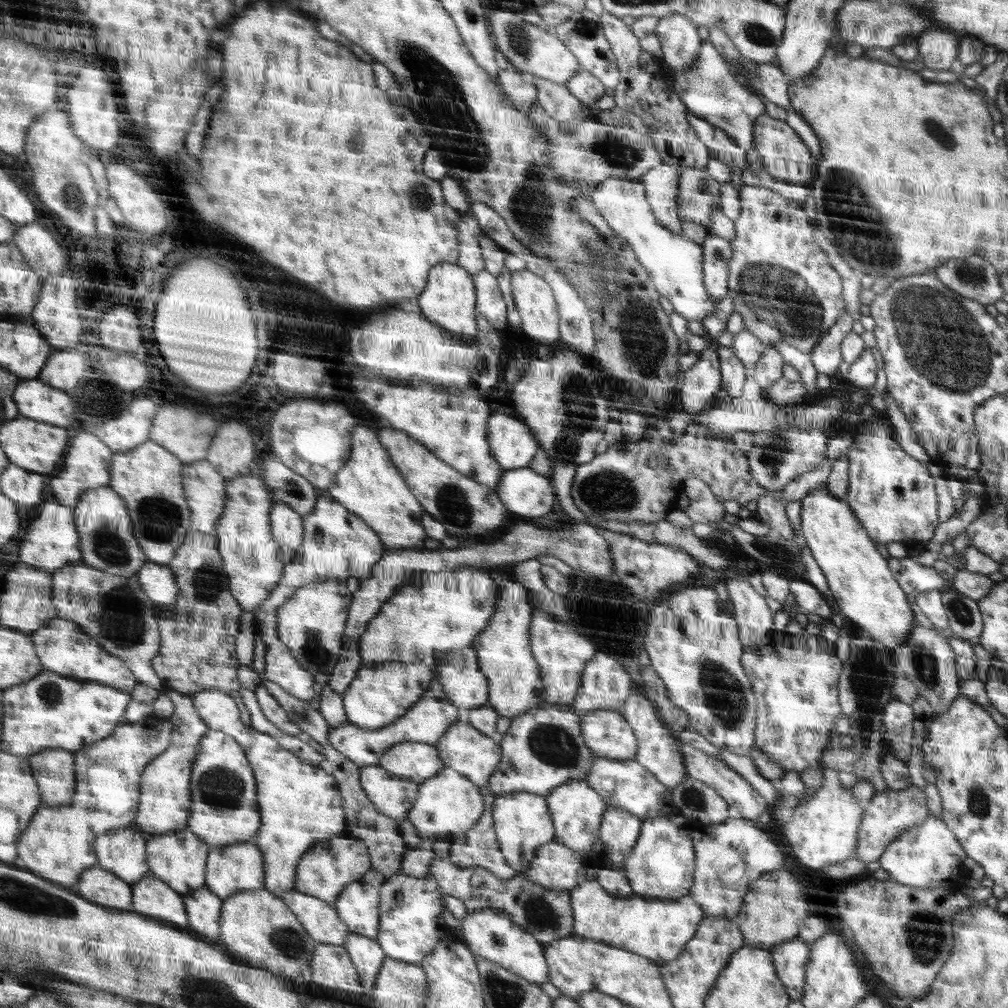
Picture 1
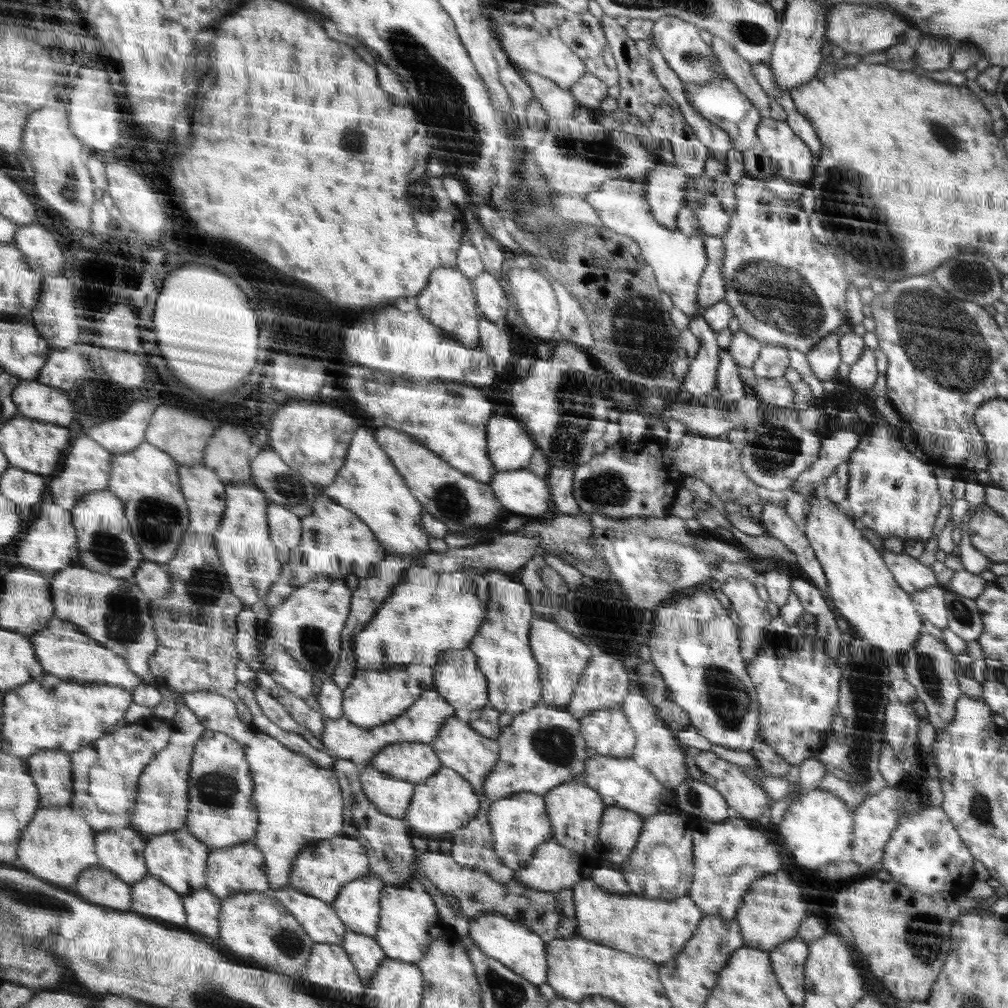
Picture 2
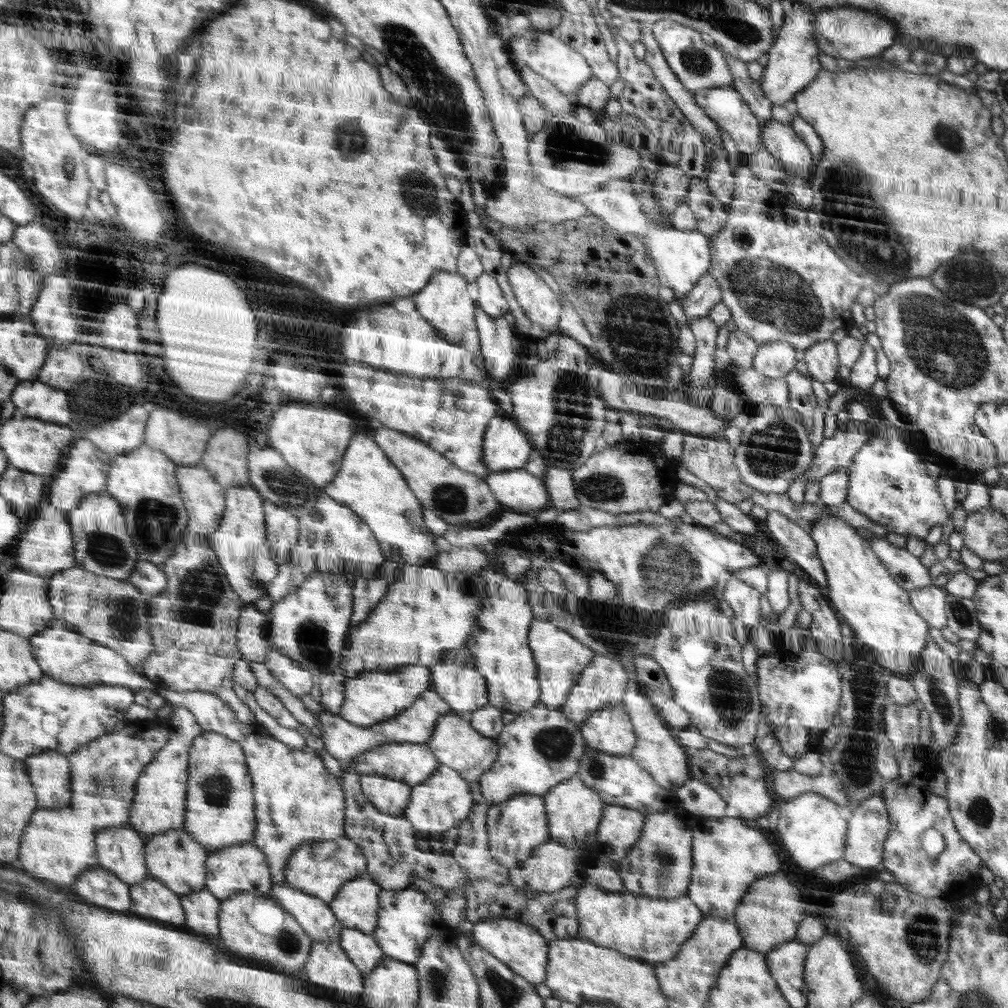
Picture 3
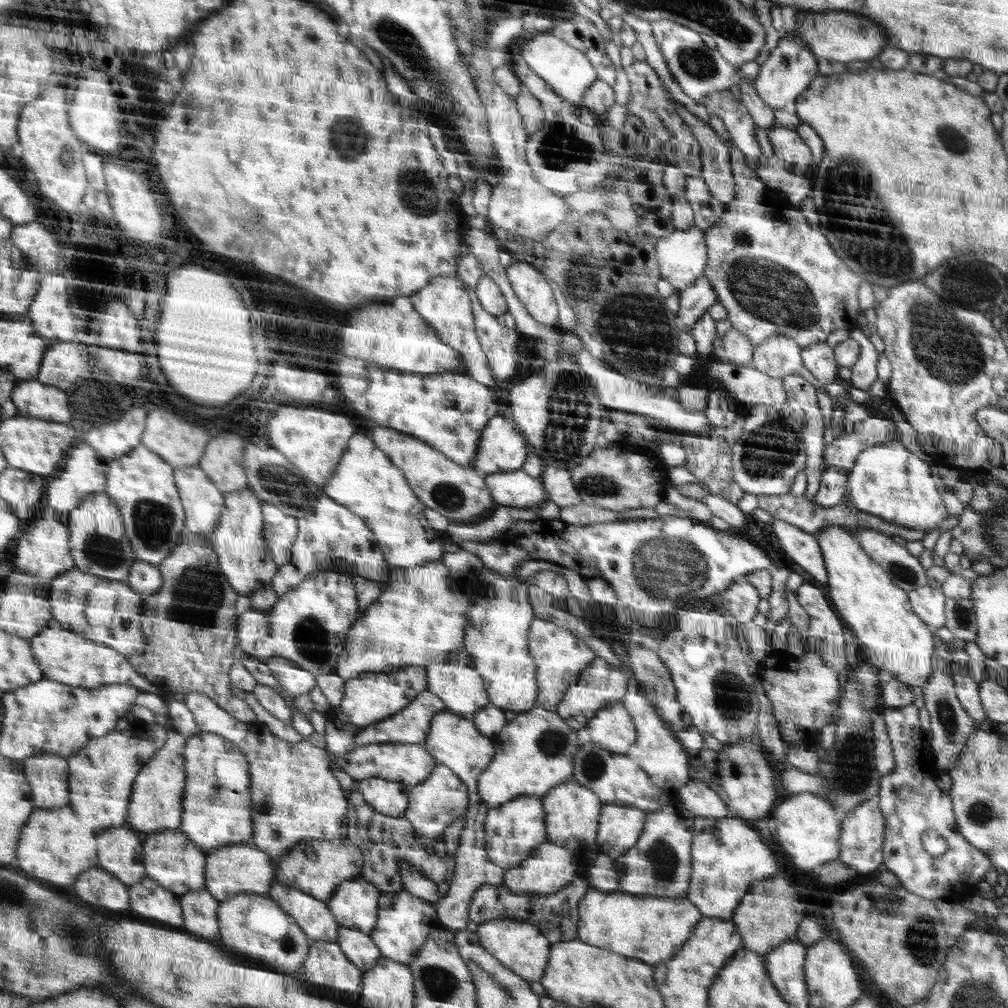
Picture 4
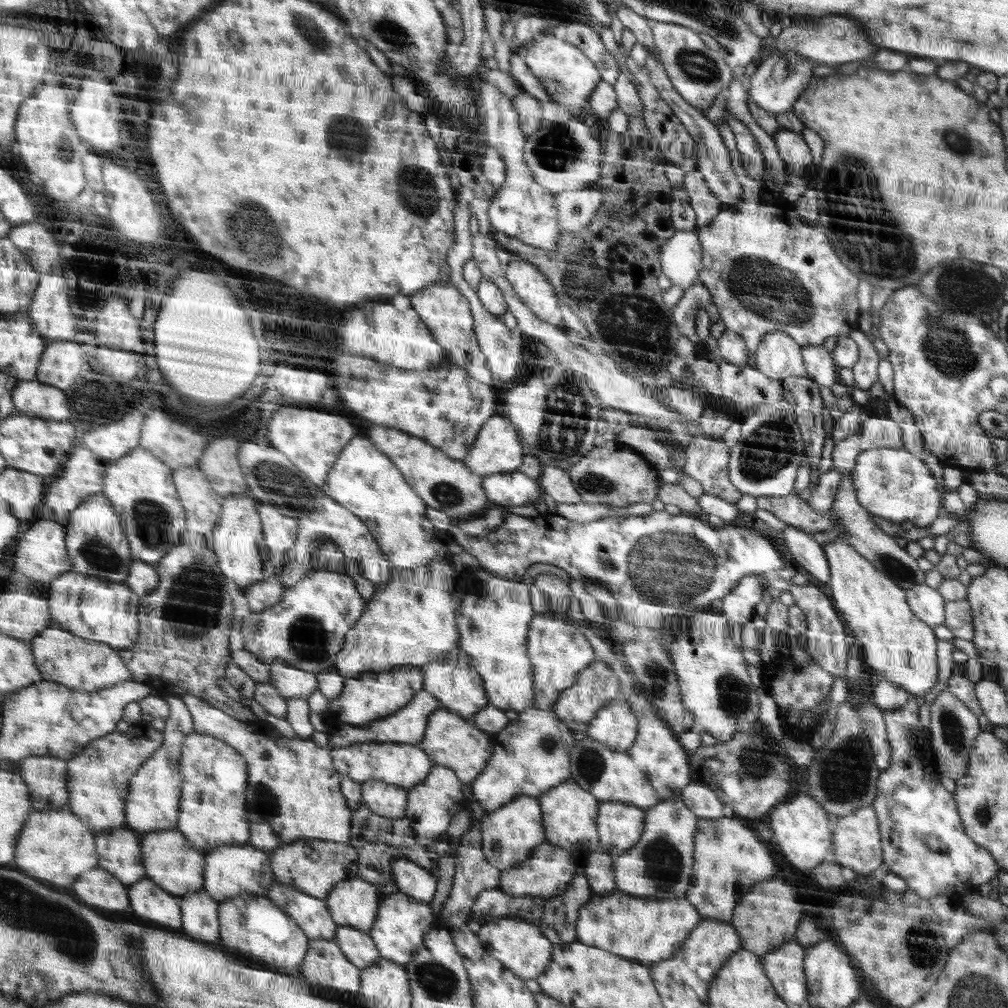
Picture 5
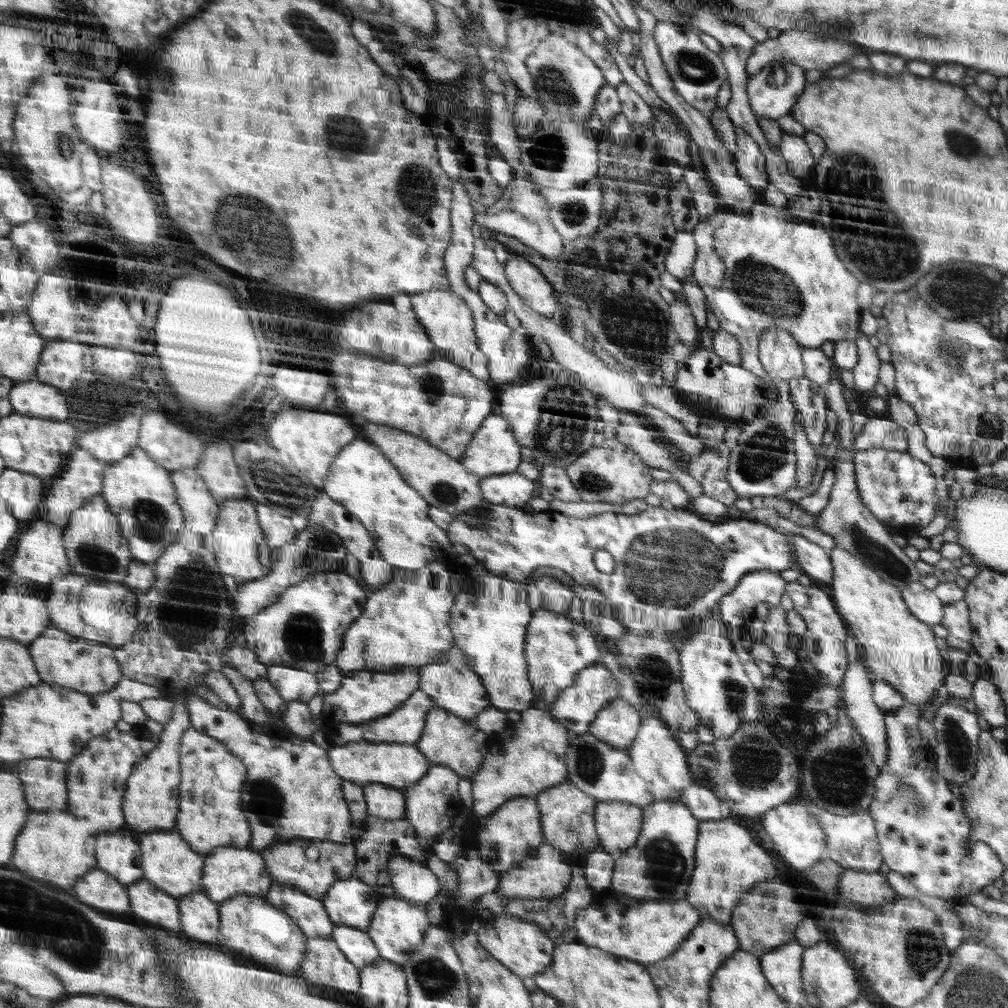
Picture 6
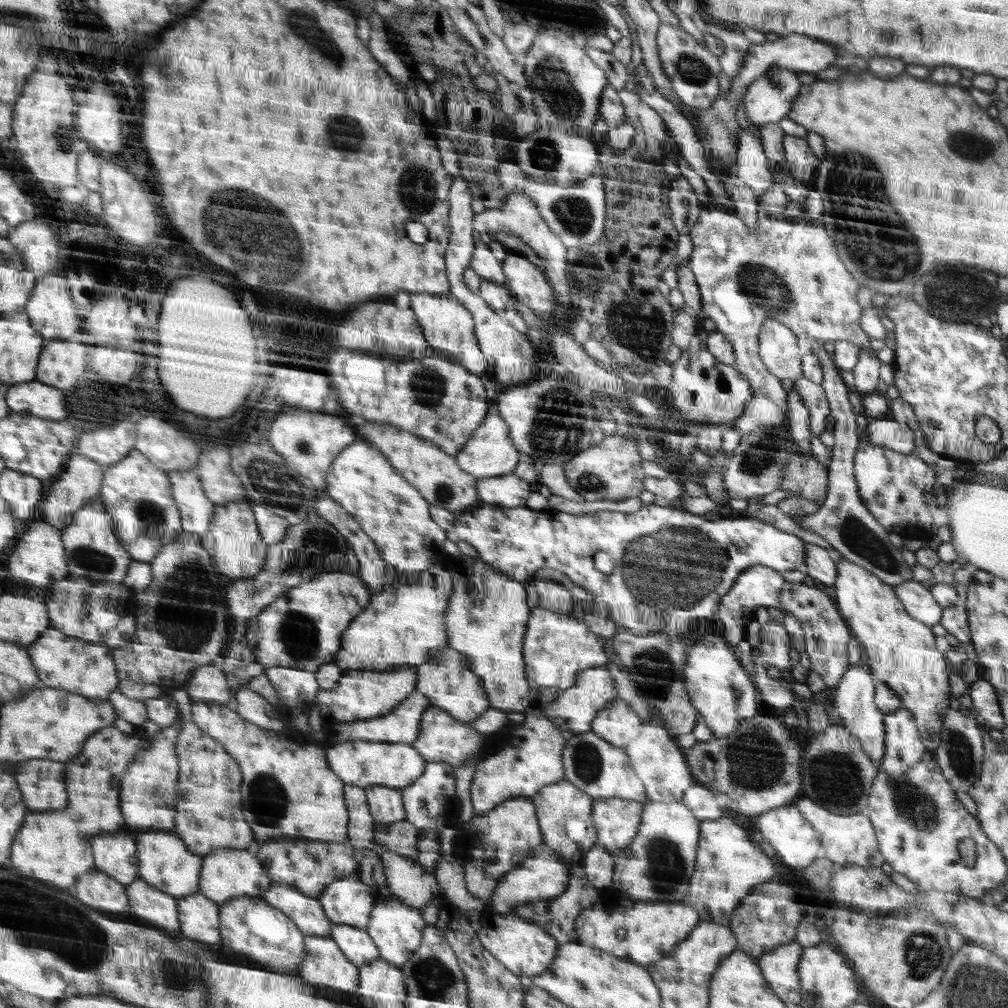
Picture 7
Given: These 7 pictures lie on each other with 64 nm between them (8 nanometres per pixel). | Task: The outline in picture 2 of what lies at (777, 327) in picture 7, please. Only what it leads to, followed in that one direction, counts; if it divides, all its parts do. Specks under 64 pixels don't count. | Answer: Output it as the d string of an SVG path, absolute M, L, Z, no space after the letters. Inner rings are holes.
M763 344L753 366L757 378L777 379L784 376L789 367L787 347L778 344Z

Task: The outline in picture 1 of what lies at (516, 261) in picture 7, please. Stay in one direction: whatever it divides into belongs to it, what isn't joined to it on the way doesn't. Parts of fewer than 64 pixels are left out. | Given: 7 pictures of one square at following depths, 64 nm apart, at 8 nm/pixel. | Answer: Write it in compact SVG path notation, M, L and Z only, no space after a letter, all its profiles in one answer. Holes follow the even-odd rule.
M529 269L511 272L515 308L521 316L521 332L542 342L558 340L558 312L548 283Z

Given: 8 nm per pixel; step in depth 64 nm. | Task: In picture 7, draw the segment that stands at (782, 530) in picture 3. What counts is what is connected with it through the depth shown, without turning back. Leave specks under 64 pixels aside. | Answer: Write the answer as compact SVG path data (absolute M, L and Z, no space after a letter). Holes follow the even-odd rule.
M805 544L805 564L802 567L817 583L824 586L834 585L838 569L829 552L816 544Z

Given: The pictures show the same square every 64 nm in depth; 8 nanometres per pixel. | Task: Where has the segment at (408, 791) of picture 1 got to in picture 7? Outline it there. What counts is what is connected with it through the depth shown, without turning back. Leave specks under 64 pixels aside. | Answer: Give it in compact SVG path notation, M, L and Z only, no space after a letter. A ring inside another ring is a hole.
M382 785L369 786L364 789L367 796L369 813L376 824L390 825L404 820L402 797L398 789Z

